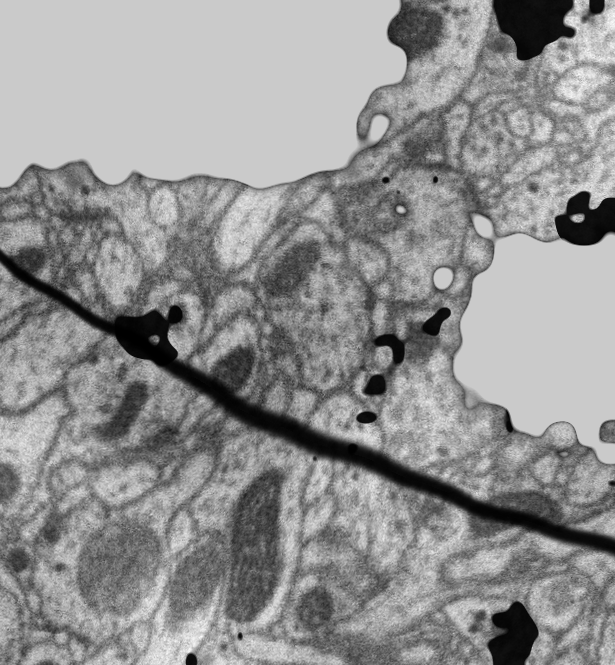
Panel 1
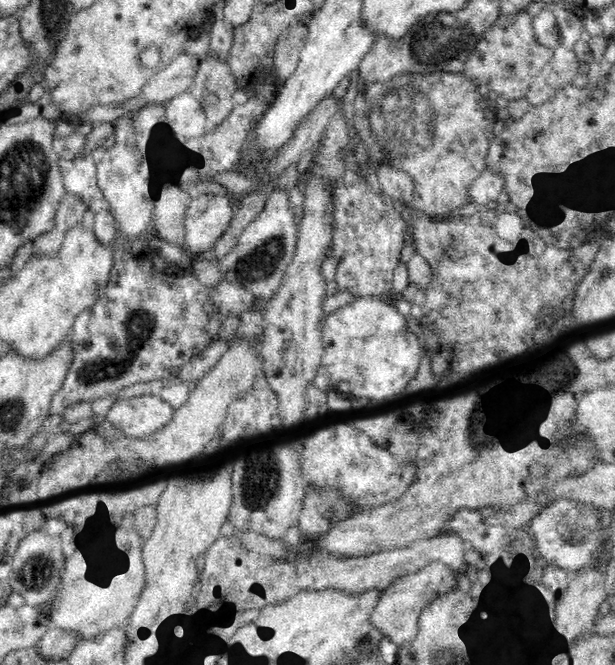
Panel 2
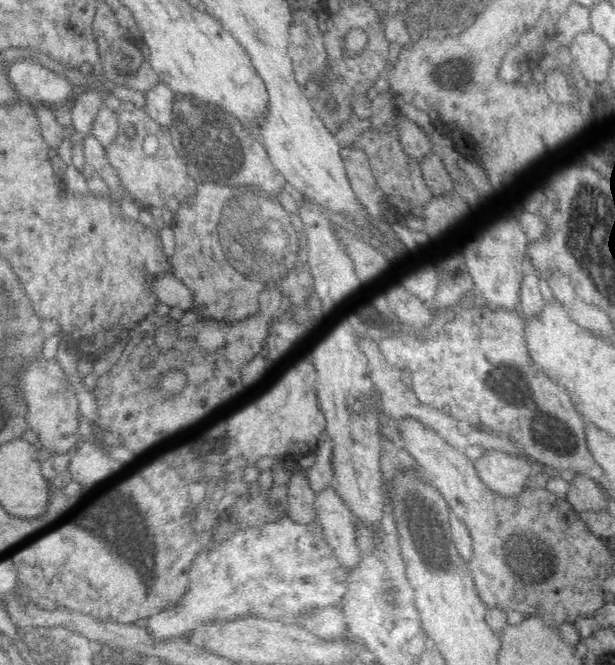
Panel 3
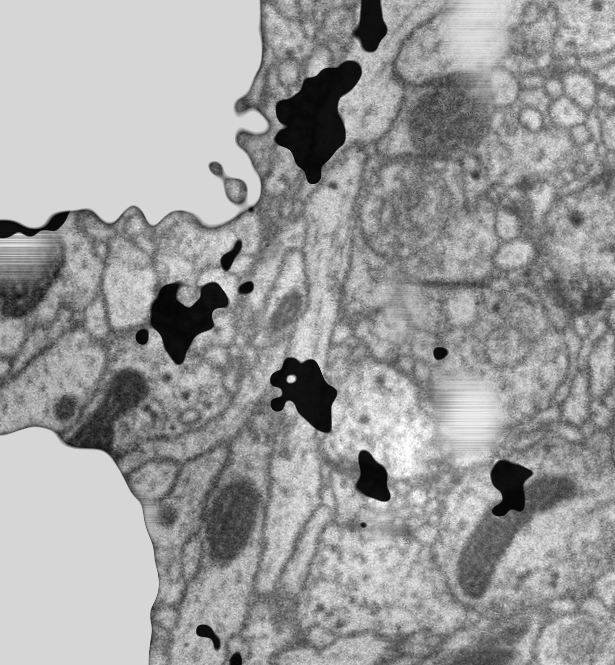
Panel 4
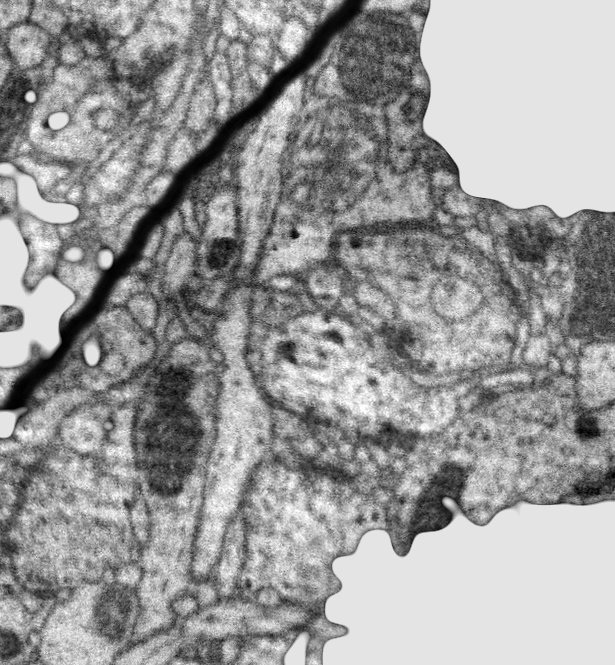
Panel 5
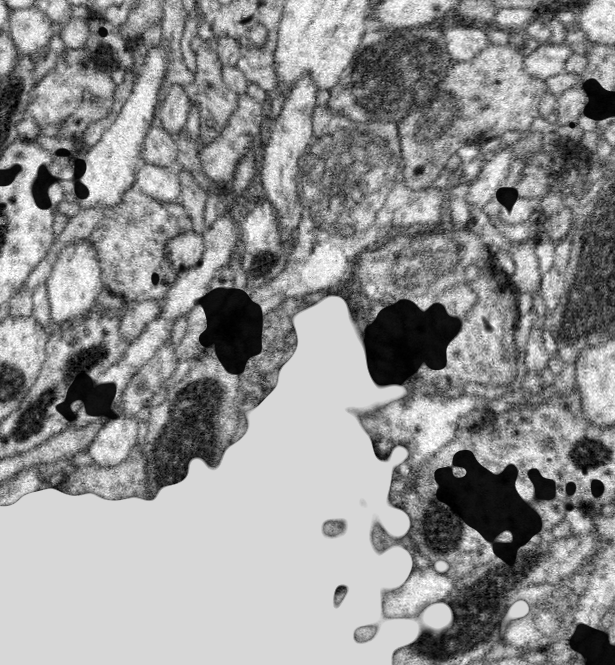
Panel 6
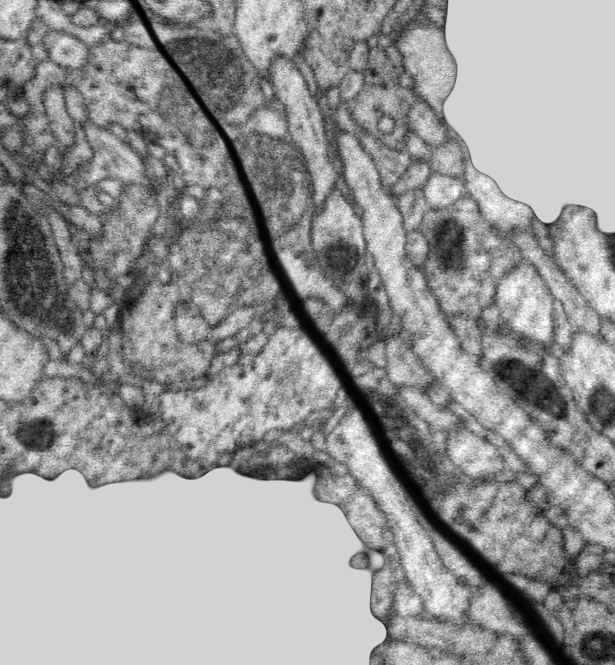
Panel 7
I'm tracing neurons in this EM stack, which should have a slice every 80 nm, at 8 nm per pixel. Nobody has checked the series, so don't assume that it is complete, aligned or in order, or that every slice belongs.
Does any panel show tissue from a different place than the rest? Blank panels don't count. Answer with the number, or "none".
none

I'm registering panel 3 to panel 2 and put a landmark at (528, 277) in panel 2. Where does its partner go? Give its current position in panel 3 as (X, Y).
(144, 389)

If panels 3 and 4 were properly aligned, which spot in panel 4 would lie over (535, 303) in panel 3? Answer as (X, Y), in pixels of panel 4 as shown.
(97, 315)

